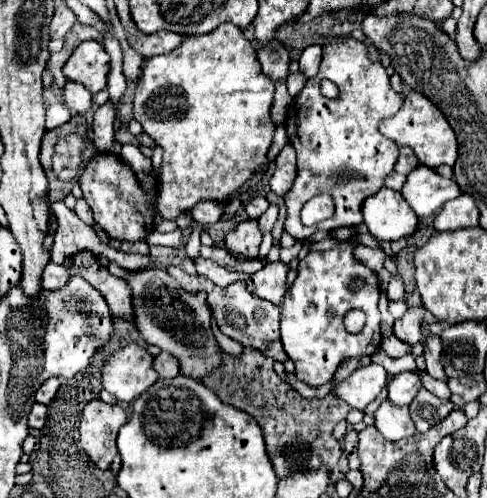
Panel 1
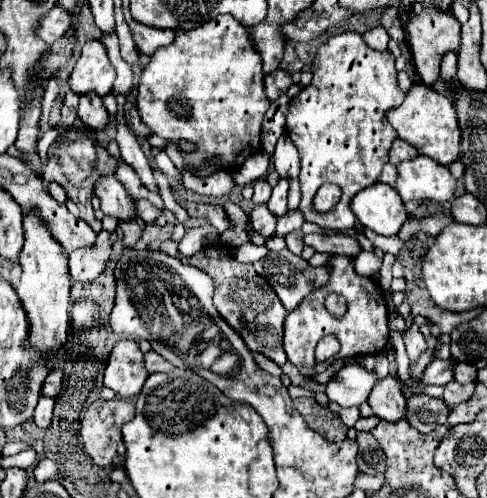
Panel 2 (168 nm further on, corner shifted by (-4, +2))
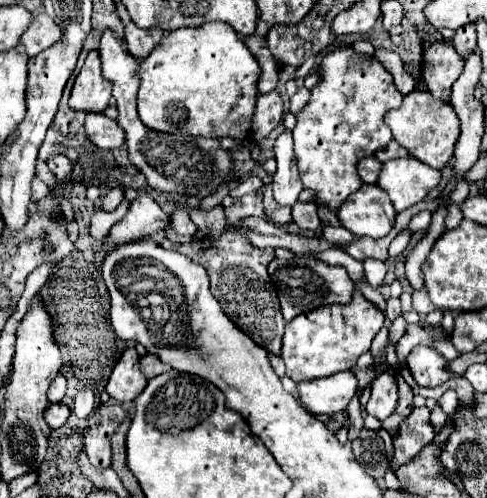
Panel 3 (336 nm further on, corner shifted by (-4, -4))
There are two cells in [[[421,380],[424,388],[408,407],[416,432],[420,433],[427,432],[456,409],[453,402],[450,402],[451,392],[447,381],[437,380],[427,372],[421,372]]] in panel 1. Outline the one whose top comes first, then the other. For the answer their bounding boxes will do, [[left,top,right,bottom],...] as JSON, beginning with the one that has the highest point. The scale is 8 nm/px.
[[421,372,451,400],[409,388,456,432]]

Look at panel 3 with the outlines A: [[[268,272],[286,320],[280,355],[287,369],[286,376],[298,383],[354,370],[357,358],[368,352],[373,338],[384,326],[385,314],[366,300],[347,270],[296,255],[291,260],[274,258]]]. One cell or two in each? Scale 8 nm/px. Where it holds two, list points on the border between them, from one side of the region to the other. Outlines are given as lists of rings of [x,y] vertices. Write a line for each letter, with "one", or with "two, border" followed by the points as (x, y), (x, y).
A: two, border (356, 288), (352, 292), (352, 298), (348, 303), (323, 305), (300, 313), (286, 322)

